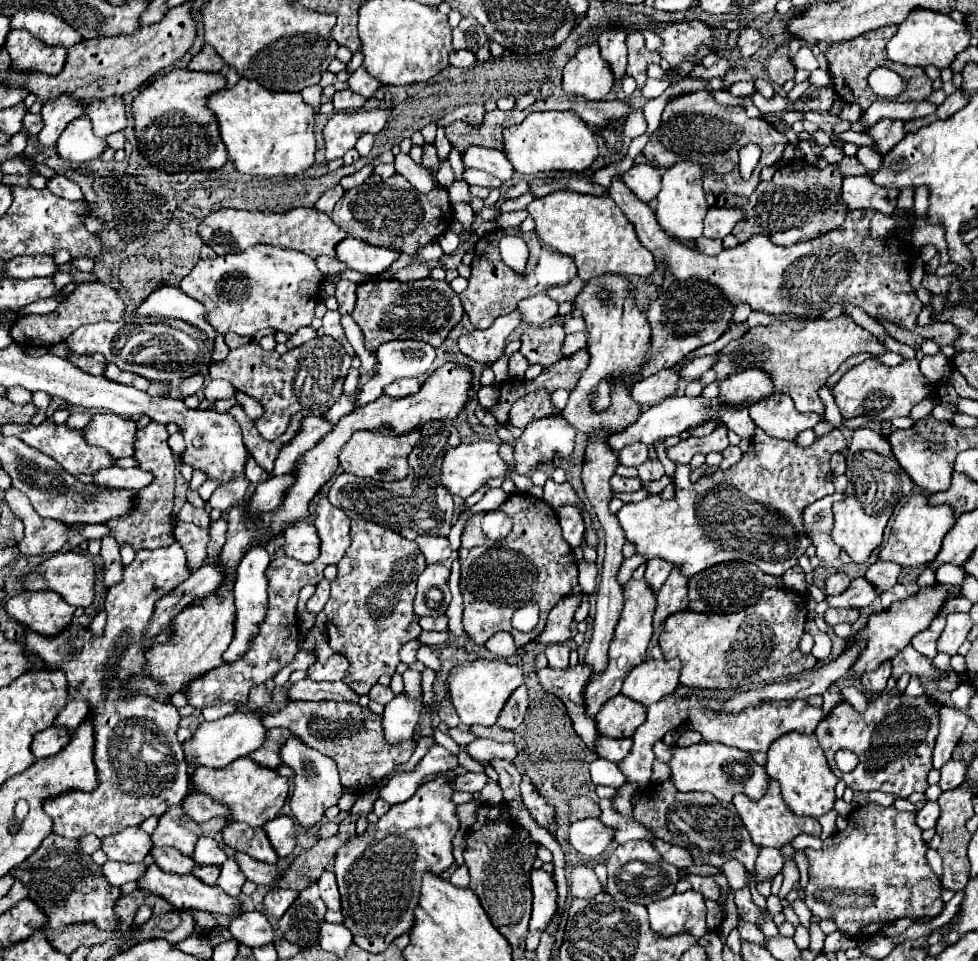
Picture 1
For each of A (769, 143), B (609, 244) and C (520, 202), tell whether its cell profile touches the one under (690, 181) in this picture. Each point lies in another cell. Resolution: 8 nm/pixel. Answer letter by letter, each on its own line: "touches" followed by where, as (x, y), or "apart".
A: touches (696, 165)
B: apart
C: apart

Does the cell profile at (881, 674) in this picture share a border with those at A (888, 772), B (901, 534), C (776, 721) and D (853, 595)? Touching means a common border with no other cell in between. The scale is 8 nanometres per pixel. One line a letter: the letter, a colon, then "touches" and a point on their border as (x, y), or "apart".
A: touches (876, 694)
B: apart
C: apart
D: apart

